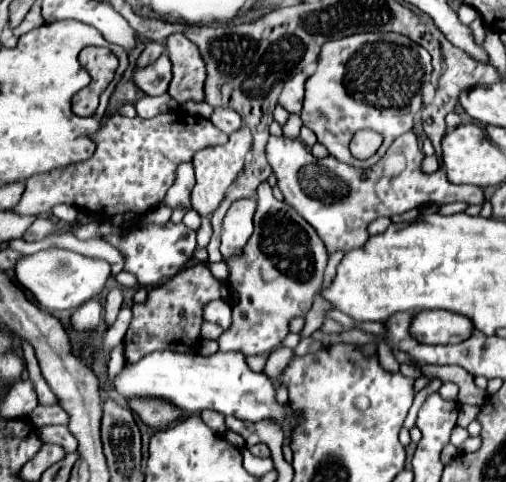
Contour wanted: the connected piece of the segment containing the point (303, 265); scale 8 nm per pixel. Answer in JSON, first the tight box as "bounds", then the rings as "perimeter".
{"bounds":[217,181,327,355],"perimeter":[[[263,181],[257,187],[257,213],[255,213],[255,231],[247,241],[241,255],[225,259],[229,267],[227,283],[237,291],[239,305],[233,307],[231,327],[217,339],[219,351],[241,351],[243,355],[261,355],[281,345],[289,335],[289,321],[295,317],[305,317],[313,305],[315,293],[321,289],[323,271],[327,267],[327,251],[321,243],[315,229],[299,217],[293,207],[277,201],[271,193],[269,181]]]}

